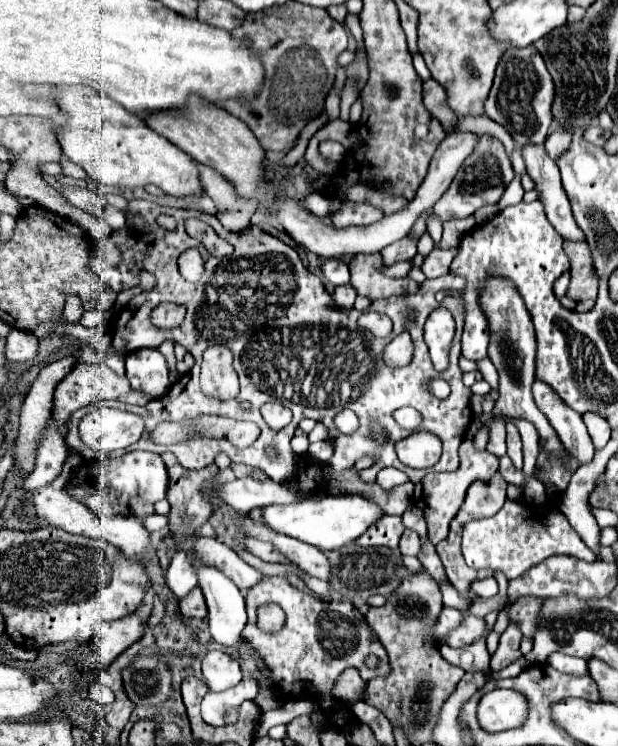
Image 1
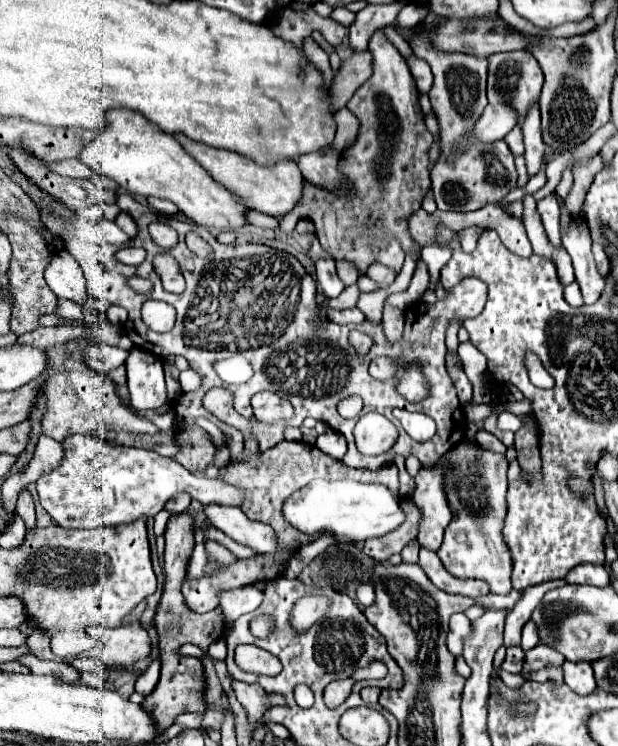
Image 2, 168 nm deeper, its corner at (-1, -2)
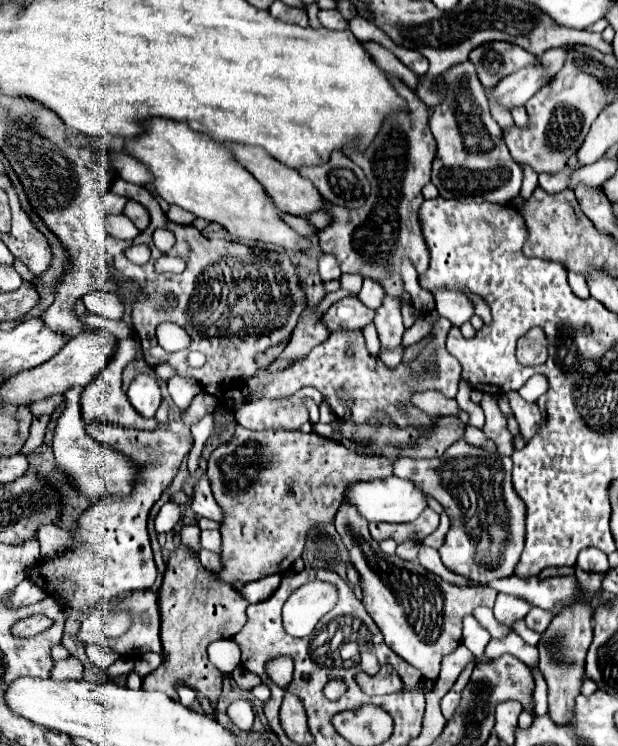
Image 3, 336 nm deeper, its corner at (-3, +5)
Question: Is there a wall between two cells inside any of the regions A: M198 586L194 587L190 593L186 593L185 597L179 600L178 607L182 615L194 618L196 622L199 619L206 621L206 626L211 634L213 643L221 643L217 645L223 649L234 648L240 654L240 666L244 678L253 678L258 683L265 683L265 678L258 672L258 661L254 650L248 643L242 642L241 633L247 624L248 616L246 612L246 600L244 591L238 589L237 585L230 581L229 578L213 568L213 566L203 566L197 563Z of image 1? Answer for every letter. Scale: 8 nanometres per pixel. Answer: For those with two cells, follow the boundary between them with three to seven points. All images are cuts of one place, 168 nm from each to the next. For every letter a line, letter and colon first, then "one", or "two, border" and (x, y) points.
A: two, border (199, 585), (207, 609), (206, 621)

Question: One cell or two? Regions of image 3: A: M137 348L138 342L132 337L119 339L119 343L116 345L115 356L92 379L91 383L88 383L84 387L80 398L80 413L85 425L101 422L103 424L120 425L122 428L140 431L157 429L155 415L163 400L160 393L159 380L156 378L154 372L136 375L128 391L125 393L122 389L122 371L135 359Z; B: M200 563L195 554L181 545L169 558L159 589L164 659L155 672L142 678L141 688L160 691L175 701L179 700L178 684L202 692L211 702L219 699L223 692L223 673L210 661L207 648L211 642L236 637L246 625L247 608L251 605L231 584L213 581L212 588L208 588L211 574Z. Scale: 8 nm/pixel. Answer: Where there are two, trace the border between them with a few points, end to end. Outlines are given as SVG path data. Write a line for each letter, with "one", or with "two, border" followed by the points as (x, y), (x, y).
A: two, border (126, 393), (129, 404), (140, 415), (146, 418), (154, 418)
B: one

